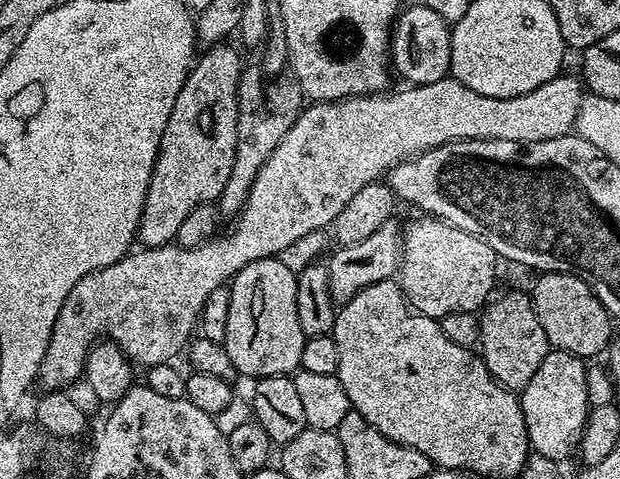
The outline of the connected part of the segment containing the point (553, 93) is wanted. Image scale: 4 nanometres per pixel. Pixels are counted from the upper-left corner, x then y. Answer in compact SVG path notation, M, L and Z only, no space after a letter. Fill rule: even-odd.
M576 74L573 75L556 75L531 93L506 99L483 97L483 93L467 89L467 85L458 79L446 77L434 83L406 86L406 91L397 91L394 95L359 95L355 99L317 101L309 105L313 107L306 106L295 125L287 129L283 141L275 145L275 153L263 161L263 169L259 169L259 177L255 177L255 185L251 185L245 207L236 216L234 223L237 224L226 235L218 234L197 247L170 245L134 250L115 265L107 265L107 269L99 269L83 277L83 281L79 281L79 285L67 293L67 301L63 301L63 309L59 309L49 348L41 362L40 386L45 386L44 390L50 392L77 383L85 370L89 348L102 337L117 343L125 358L134 364L157 367L160 363L171 362L180 351L182 354L186 350L187 344L194 338L201 310L211 289L226 286L237 271L251 261L277 257L281 250L294 244L299 237L328 228L335 217L339 217L343 205L347 205L347 201L351 201L351 197L355 197L363 185L378 182L388 176L392 167L415 155L460 139L506 139L538 143L570 134L576 128L583 98L582 80Z

